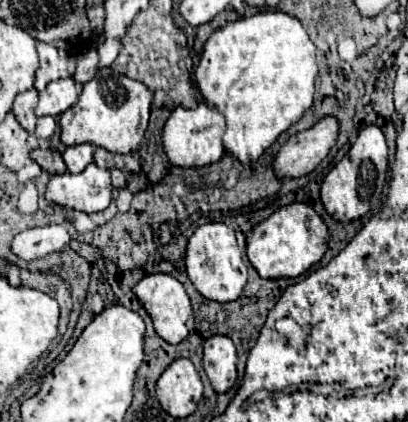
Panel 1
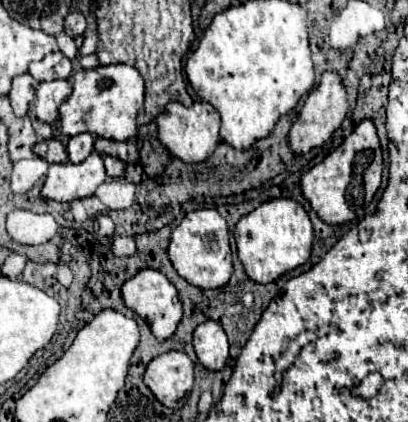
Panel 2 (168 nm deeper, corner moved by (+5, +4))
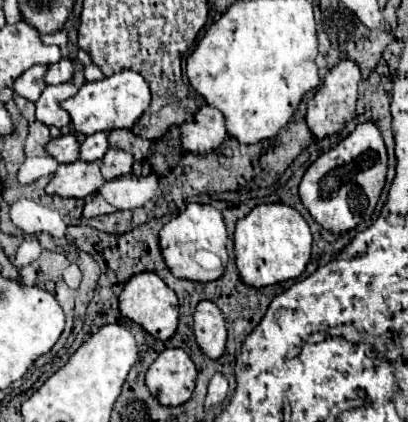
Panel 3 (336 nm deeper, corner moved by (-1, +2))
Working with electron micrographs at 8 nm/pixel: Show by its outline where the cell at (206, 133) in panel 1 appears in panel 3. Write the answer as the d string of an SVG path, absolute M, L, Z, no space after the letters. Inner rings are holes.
M203 105L195 117L181 127L183 149L195 155L207 155L215 151L227 137L223 125L223 113L211 105Z

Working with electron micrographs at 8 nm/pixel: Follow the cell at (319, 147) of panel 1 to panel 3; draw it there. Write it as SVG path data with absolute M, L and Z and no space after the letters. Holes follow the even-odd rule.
M349 59L337 63L333 69L327 71L321 87L307 101L307 127L315 135L315 139L325 139L329 135L339 133L345 127L345 123L351 121L355 113L355 103L357 103L359 81L361 81L359 67Z

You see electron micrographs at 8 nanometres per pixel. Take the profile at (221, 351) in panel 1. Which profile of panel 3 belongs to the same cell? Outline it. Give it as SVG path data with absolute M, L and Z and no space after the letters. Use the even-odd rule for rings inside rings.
M201 301L193 317L193 331L199 347L211 359L219 359L225 353L227 329L221 311L211 301Z

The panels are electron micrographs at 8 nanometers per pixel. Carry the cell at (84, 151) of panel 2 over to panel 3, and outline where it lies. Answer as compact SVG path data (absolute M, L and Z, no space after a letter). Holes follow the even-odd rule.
M93 133L93 135L85 137L85 141L81 143L81 159L83 161L97 161L105 155L107 149L109 149L107 133Z

